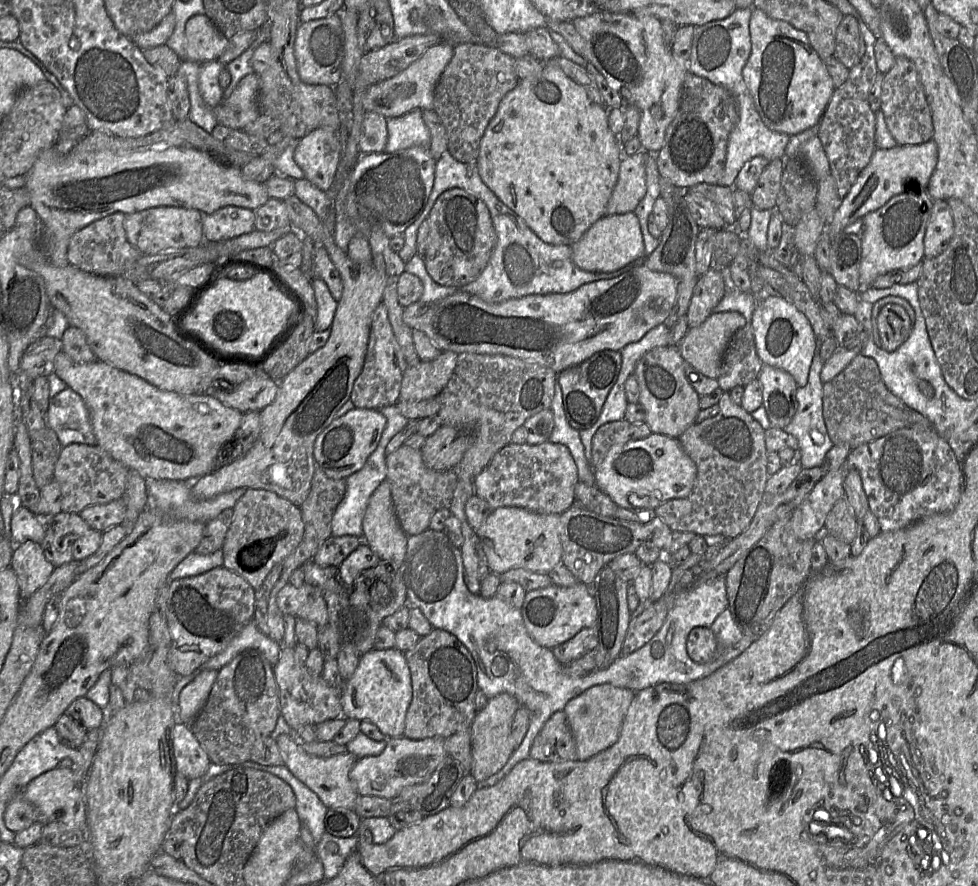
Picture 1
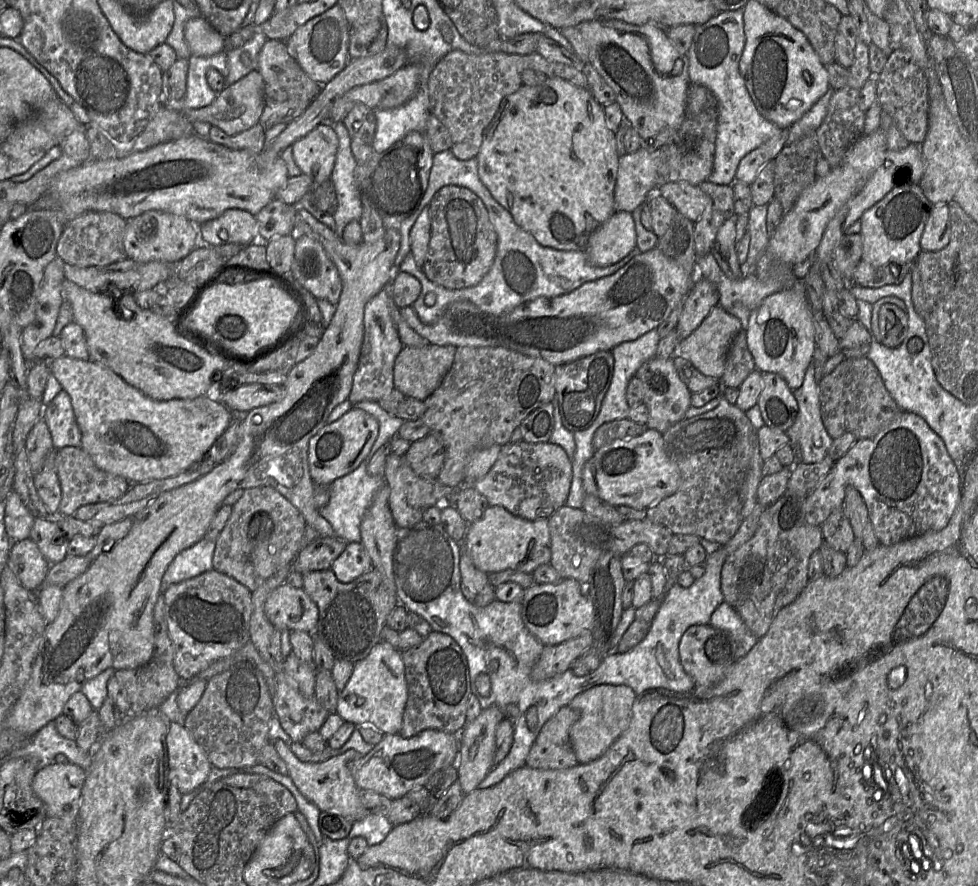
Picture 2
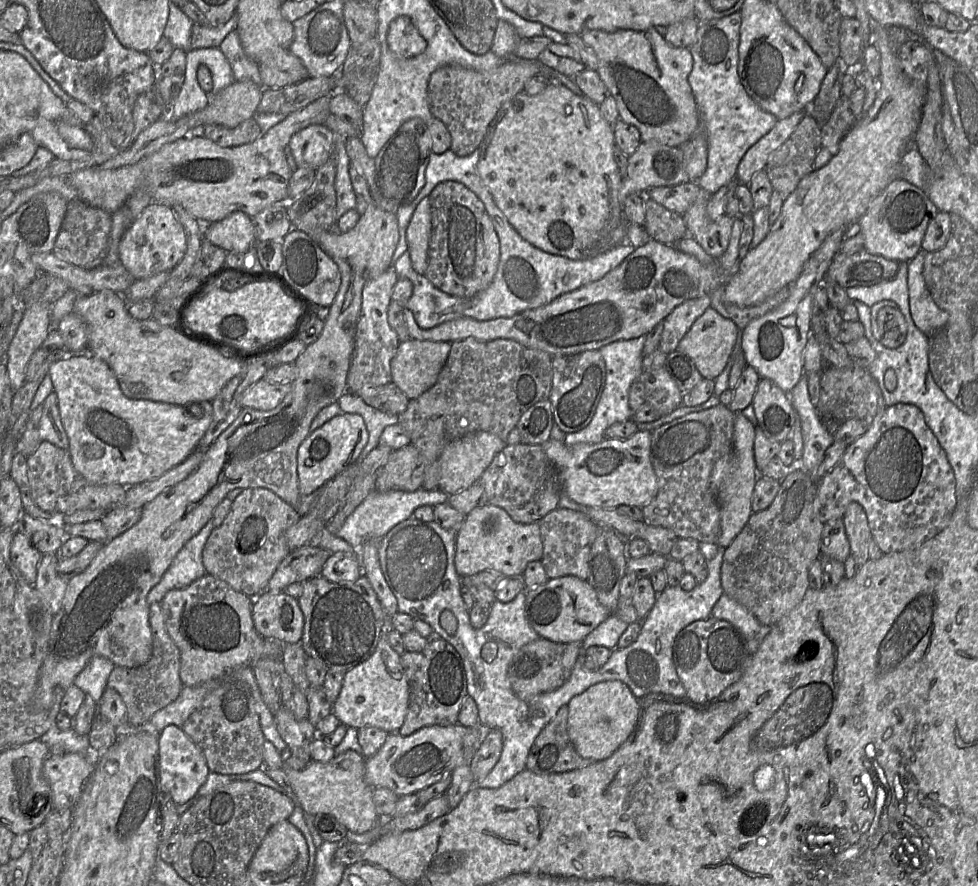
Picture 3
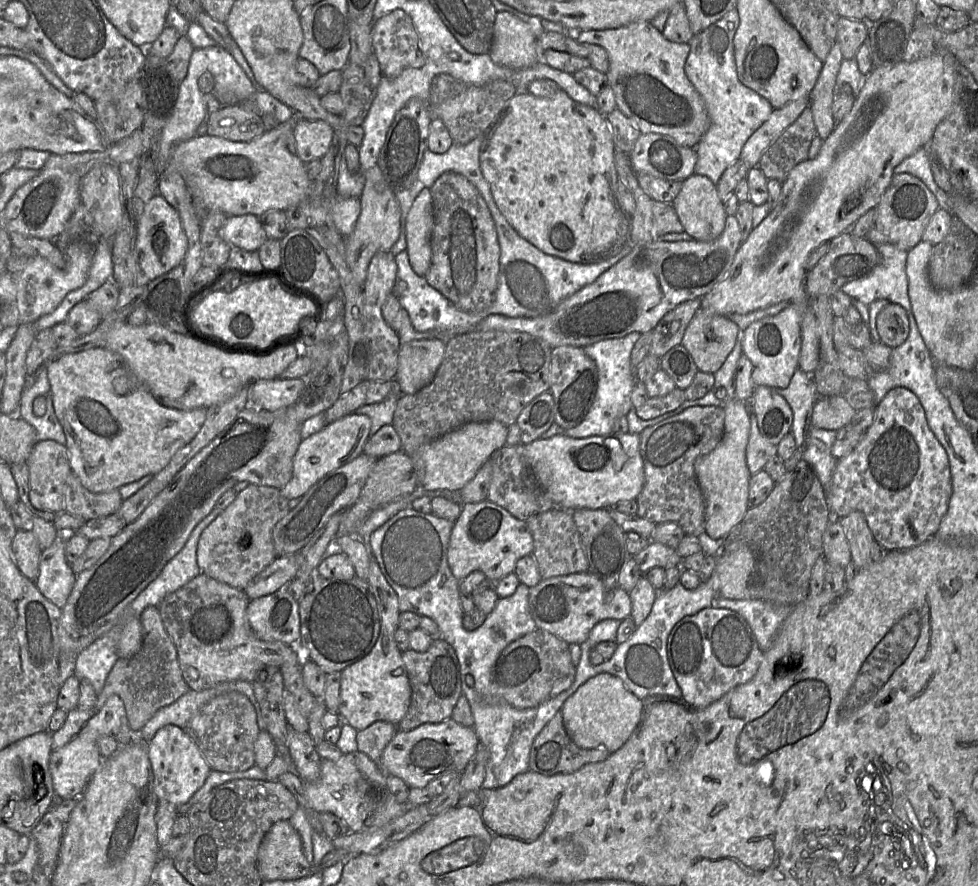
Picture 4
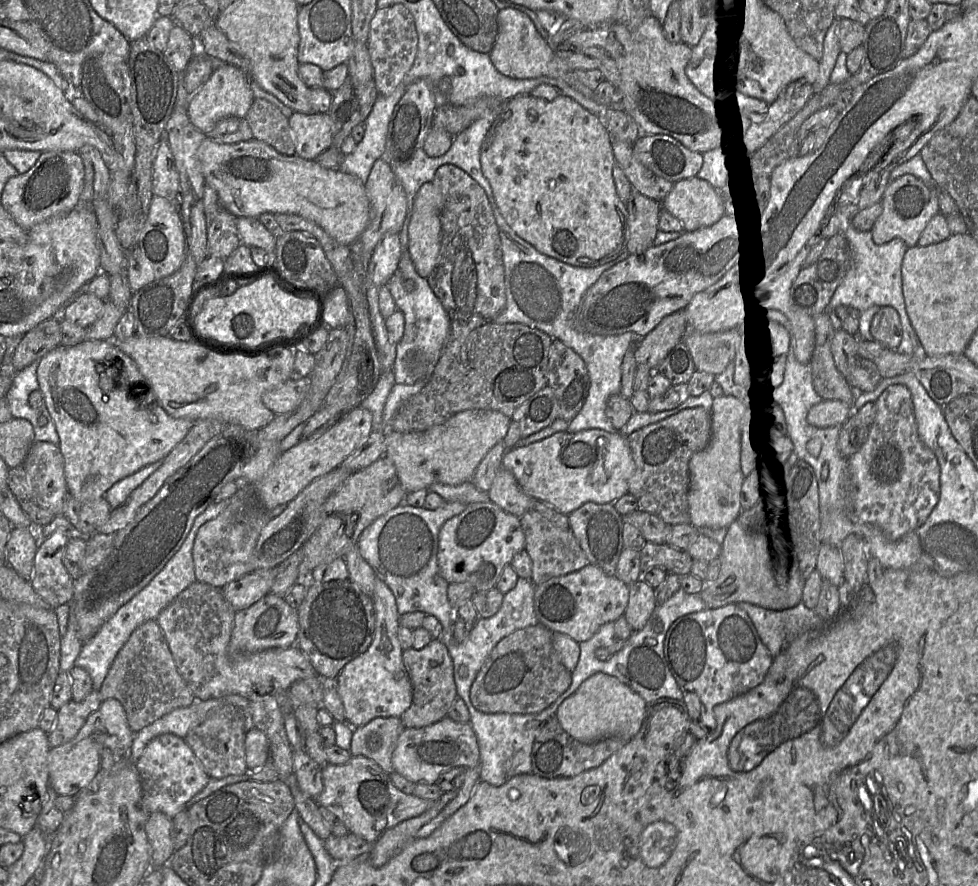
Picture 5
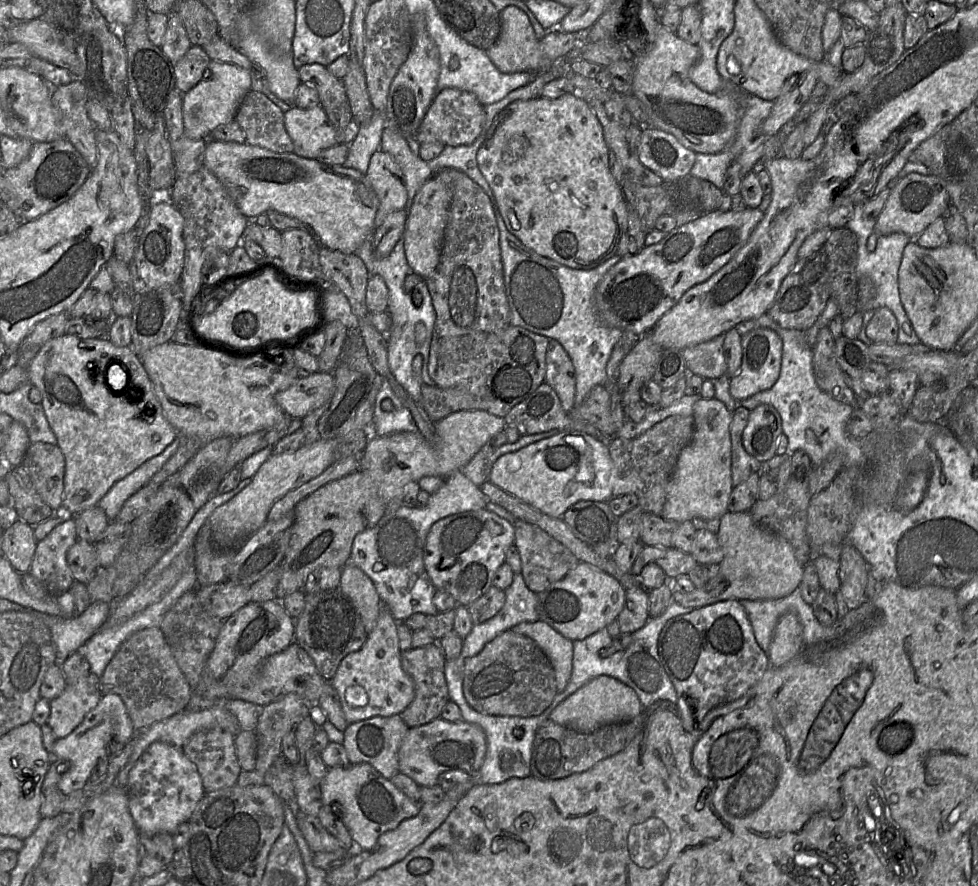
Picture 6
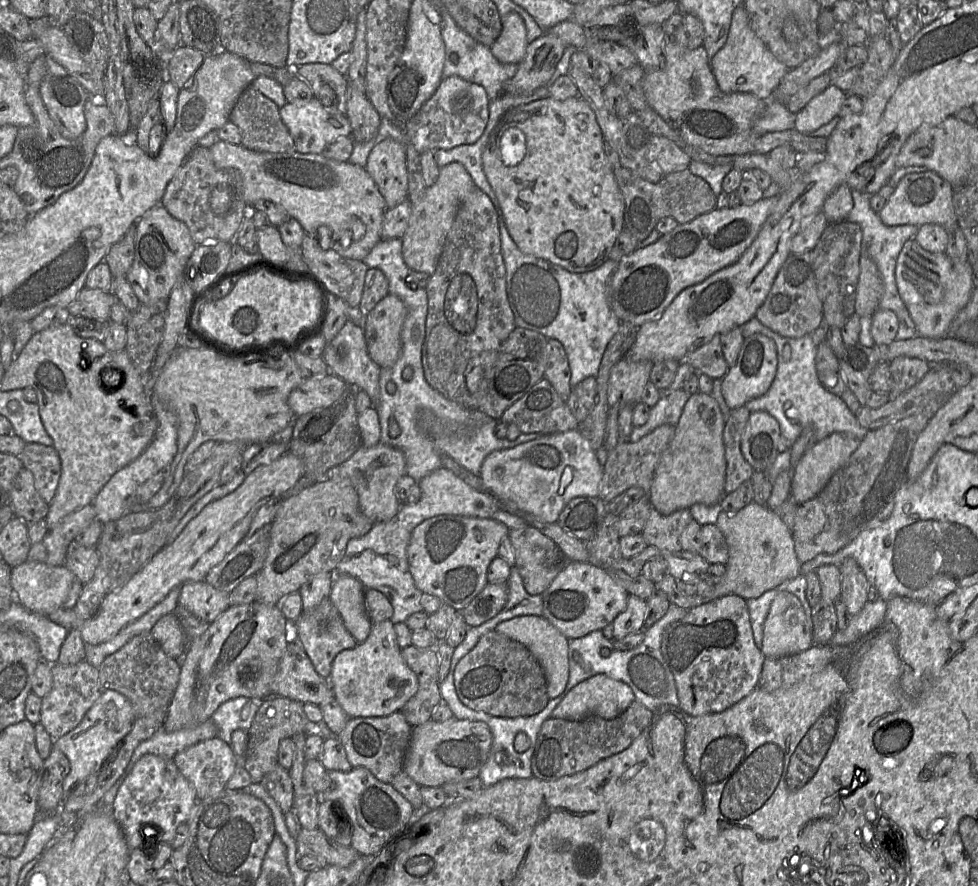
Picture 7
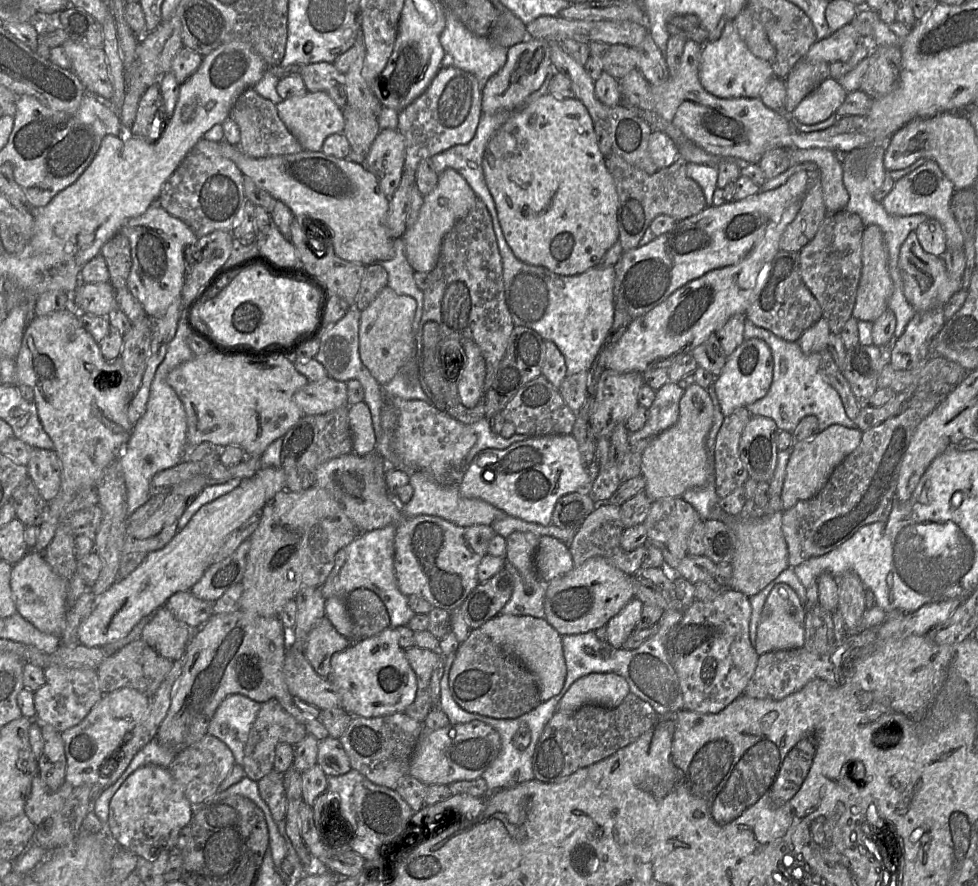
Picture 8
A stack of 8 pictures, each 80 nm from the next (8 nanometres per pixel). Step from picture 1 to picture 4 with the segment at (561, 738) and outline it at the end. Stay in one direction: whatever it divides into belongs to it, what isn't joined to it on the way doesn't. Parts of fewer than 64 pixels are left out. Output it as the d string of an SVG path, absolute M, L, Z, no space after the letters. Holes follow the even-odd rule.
M559 710L535 738L529 770L543 775L569 774L587 764L604 761L610 754L606 748L577 746L567 734L563 714Z

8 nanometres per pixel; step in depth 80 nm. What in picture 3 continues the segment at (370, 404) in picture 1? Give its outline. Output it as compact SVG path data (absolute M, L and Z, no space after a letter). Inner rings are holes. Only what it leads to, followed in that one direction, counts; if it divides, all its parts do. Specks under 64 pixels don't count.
M394 266L375 279L366 282L362 292L361 315L356 327L355 346L347 377L347 391L358 393L365 386L380 386L392 382L391 361L401 343L388 322L388 307L399 276Z

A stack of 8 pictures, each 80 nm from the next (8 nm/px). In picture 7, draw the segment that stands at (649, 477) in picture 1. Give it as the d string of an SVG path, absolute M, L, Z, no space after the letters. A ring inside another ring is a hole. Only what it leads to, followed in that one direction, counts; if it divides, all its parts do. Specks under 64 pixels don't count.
M575 429L543 435L506 450L493 451L484 459L479 477L483 490L501 502L513 502L520 510L530 513L544 522L556 523L565 506L576 497L598 497L603 477L603 466L590 443Z

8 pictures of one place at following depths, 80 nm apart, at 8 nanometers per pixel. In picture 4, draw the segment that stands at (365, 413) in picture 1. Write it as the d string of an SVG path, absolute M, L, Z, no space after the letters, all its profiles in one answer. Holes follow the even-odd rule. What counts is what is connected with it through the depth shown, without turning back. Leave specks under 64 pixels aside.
M348 414L326 424L319 432L303 439L293 458L291 480L280 490L287 500L301 498L314 484L331 471L353 461L361 453L369 439L371 420L363 414Z

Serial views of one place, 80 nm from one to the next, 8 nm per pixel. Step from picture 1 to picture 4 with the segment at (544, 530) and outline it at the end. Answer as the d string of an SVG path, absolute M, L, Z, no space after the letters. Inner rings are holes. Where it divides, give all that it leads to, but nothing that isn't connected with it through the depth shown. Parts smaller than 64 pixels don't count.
M486 499L462 505L462 512L451 532L447 560L451 572L459 581L472 572L481 571L496 584L515 572L517 561L532 555L533 549L533 536L526 521L517 519L503 507Z

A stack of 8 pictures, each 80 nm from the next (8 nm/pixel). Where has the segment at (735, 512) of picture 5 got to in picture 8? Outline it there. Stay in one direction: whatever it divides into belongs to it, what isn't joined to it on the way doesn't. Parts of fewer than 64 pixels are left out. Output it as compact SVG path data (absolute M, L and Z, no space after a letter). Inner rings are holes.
M696 383L687 387L680 400L679 410L678 422L651 439L642 455L645 491L652 502L666 497L682 497L688 489L705 485L713 474L706 448L714 416L714 406L708 390Z

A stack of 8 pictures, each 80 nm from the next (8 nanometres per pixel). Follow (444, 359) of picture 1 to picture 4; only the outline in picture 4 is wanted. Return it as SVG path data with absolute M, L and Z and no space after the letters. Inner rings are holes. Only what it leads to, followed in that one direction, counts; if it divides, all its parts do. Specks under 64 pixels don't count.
M442 339L412 340L401 345L395 380L402 394L415 394L434 379L445 355Z

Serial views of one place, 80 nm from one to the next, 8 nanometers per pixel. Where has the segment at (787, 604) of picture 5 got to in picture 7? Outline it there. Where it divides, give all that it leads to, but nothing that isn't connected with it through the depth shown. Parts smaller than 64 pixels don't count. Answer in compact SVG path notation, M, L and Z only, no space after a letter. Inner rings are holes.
M755 502L735 513L722 511L716 523L725 537L729 550L726 572L721 581L715 584L707 597L683 594L676 585L676 579L666 573L656 584L668 598L670 604L689 610L696 606L734 594L743 599L758 598L768 590L774 589L786 580L800 575L801 563L795 553L791 530L780 516L765 505Z

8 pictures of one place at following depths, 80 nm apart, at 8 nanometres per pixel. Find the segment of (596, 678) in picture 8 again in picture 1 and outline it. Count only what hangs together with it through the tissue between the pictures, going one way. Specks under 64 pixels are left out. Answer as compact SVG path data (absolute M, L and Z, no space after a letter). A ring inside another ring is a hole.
M611 684L595 685L571 699L563 709L572 731L578 760L587 760L613 745L619 738L634 691Z

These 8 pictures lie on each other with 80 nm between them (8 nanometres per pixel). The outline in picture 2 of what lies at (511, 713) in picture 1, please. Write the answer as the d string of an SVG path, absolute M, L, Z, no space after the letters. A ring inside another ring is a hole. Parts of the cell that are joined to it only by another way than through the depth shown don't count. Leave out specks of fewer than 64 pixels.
M491 706L483 709L479 716L472 722L467 723L459 734L459 756L456 767L458 771L458 782L465 794L476 789L495 766L495 733L499 723L504 719L505 717L502 711L495 706Z

